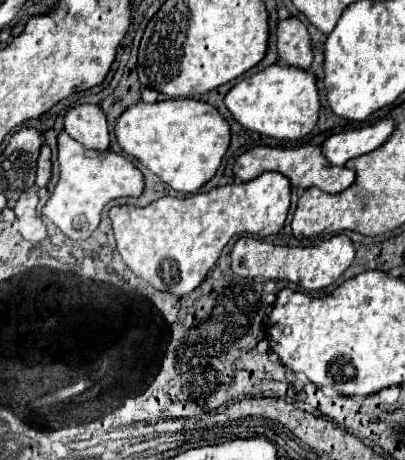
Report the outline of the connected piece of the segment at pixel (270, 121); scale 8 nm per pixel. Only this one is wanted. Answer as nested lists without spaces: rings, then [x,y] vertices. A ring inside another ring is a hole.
[[[278,63],[236,83],[228,91],[224,103],[242,127],[288,141],[308,135],[316,127],[320,115],[320,93],[314,73]]]

